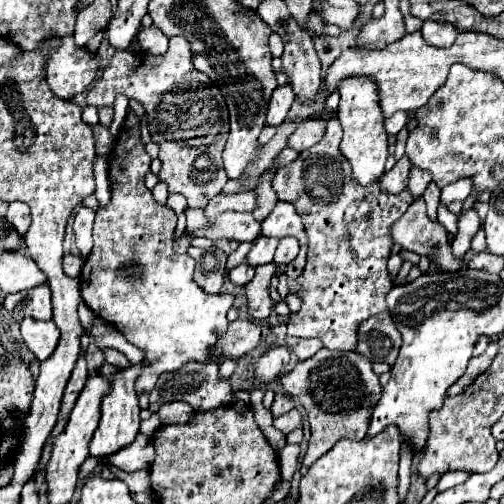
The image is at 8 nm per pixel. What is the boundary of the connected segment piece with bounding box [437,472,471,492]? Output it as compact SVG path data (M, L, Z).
M447 472L447 474L441 476L441 480L437 484L437 490L441 492L441 490L447 490L447 488L453 488L453 486L465 482L469 476L471 476L471 472Z

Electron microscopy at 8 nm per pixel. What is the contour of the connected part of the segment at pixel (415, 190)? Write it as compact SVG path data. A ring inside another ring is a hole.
M411 168L411 176L409 176L409 190L411 194L417 198L417 196L423 196L423 192L427 190L427 186L431 184L431 176L429 172L425 170L419 170L419 168Z

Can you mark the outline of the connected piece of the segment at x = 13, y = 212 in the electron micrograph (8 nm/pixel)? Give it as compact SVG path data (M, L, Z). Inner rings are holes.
M11 202L5 218L9 224L13 224L19 236L25 236L25 232L29 230L29 206L25 202Z

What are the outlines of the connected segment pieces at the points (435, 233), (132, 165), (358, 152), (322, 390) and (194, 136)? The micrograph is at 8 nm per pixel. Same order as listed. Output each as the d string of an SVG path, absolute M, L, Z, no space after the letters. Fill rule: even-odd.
M417 198L409 206L409 210L393 224L393 242L401 244L403 250L411 250L419 256L427 256L441 272L457 272L463 268L463 258L453 258L451 244L447 240L447 230L439 222L429 220L423 198Z
M127 110L107 164L111 202L99 208L95 216L95 246L81 270L81 296L99 318L113 324L131 344L147 352L147 366L135 384L137 396L141 396L153 392L163 372L173 372L191 360L217 360L215 346L229 326L225 314L233 306L233 296L207 296L193 282L195 260L189 254L173 252L177 214L157 204L151 190L145 188L151 158L145 152L139 118L133 110Z
M351 76L349 80L343 80L339 84L339 122L343 126L343 142L341 142L341 152L343 156L351 162L353 176L359 184L371 184L373 180L381 178L385 172L385 160L387 160L387 148L389 148L389 134L385 130L385 116L379 106L379 96L377 96L377 84L373 80L365 78L355 78Z
M321 348L309 360L297 362L297 366L281 378L281 386L289 396L297 398L303 404L309 416L311 438L307 454L303 458L303 466L311 466L341 438L363 440L373 408L383 390L379 384L379 376L371 368L369 358L357 352L333 352L327 348Z
M175 36L169 40L169 50L161 56L125 50L117 52L109 62L101 80L91 86L87 104L97 108L113 106L117 94L139 100L145 106L153 142L161 148L159 160L163 166L157 178L167 184L169 192L183 194L189 208L205 208L229 180L221 164L221 152L229 134L229 114L219 88L207 74L193 68L189 42L183 36Z

